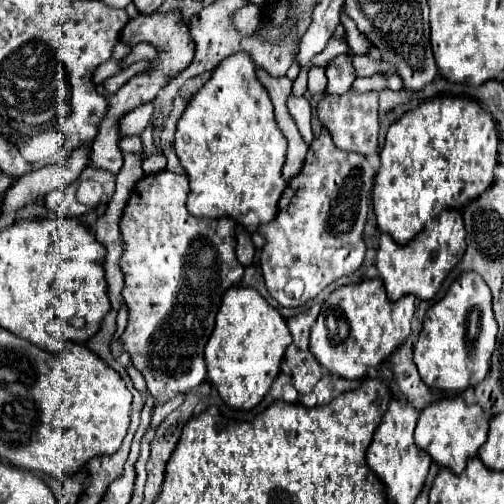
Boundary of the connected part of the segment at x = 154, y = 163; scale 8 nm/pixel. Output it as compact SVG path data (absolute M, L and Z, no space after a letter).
M151 154L151 156L147 156L147 158L143 160L141 168L143 168L145 174L161 172L161 170L165 168L165 156L163 156L163 154Z

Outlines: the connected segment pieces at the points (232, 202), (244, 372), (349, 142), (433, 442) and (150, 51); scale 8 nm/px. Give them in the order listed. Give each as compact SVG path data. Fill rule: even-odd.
M247 52L221 60L211 80L189 100L175 138L177 156L189 178L187 210L193 216L233 218L247 232L277 216L277 202L287 186L281 176L287 140L277 128L271 98L257 80Z
M229 288L223 294L213 334L205 346L207 376L217 388L223 402L231 408L241 410L251 410L257 406L277 378L289 342L291 332L287 328L287 322L273 306L267 304L267 300L255 288Z
M349 88L349 92L335 96L327 94L317 102L317 116L321 124L331 132L333 142L341 150L357 152L363 156L373 156L377 152L377 132L379 132L379 94L377 92L355 92Z
M461 396L433 402L419 414L415 428L415 444L425 450L439 466L461 474L461 470L467 466L467 460L475 458L479 446L487 440L489 420L479 414L481 408L477 404L467 404Z
M137 44L137 46L133 46L133 56L137 62L139 60L155 60L157 52L151 44Z

